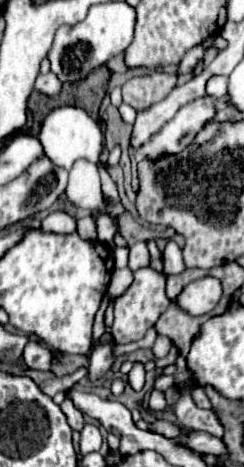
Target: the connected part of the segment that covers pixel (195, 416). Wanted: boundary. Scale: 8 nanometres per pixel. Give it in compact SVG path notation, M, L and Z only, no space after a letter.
M181 394L181 398L175 404L175 416L177 422L189 430L201 430L217 438L223 436L223 426L219 424L217 416L211 410L197 408L191 400L191 394Z

